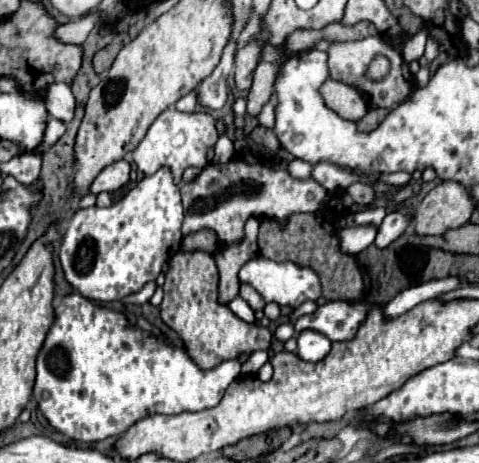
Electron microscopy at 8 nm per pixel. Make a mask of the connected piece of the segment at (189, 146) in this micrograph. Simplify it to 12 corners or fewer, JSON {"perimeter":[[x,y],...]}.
{"perimeter":[[204,111],[160,113],[132,151],[138,171],[204,167],[216,141]]}

